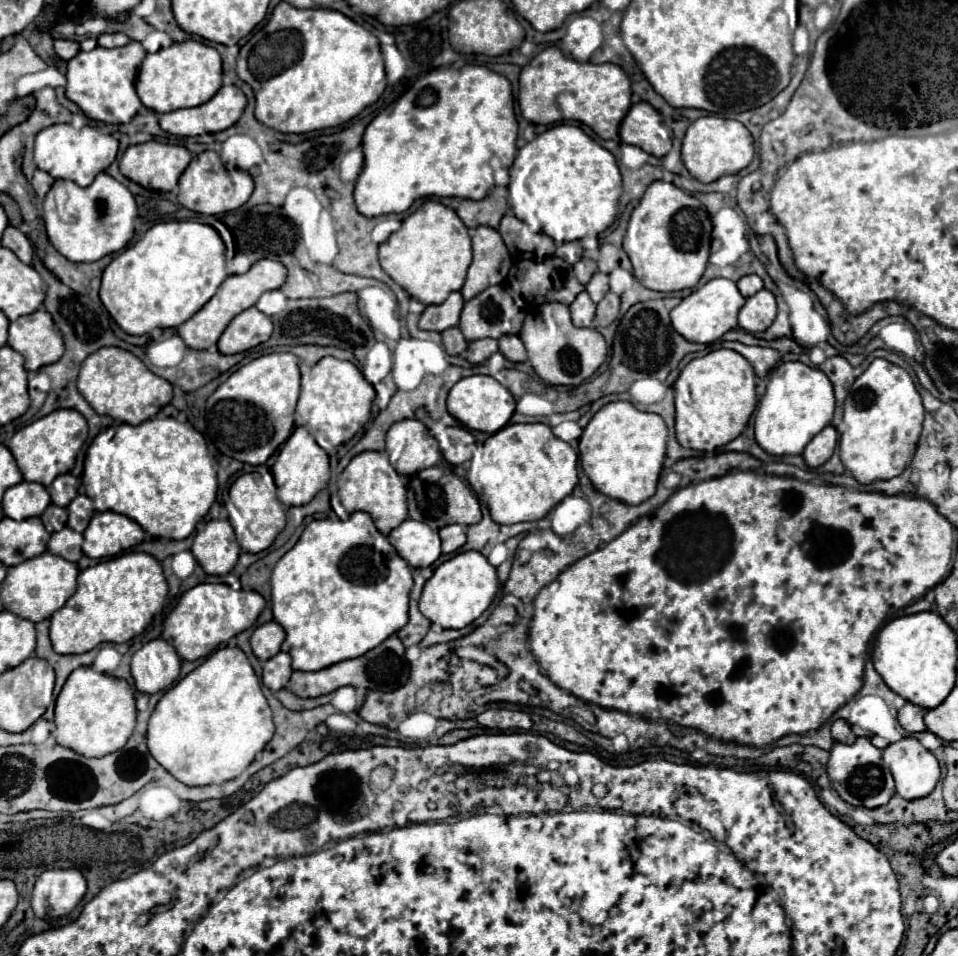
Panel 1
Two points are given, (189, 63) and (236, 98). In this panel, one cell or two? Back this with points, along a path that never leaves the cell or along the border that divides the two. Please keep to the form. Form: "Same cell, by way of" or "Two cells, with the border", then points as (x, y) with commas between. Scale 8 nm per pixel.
Two cells, with the border (159, 115), (203, 105), (217, 94), (225, 82)

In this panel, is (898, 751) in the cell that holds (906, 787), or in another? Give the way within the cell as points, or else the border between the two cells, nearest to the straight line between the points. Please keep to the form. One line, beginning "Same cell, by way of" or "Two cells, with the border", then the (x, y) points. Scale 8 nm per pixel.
Same cell, by way of (898, 763)

